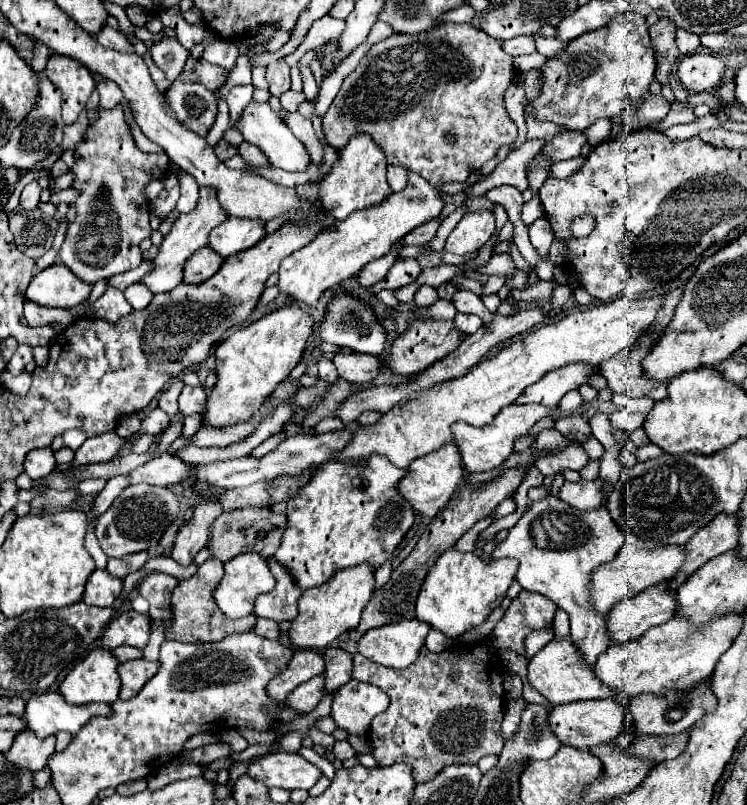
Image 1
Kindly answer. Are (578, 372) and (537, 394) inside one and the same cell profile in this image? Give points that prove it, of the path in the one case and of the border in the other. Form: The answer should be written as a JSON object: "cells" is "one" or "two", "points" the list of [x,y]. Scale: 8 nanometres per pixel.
{"cells":"one","points":[[557,385]]}

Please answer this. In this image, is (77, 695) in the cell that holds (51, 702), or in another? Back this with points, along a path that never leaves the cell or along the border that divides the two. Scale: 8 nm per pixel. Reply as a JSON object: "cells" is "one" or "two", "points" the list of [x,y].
{"cells":"two","points":[[59,692],[62,694],[62,697],[68,703],[70,703],[70,705],[85,706],[86,703],[93,702],[110,704]]}

